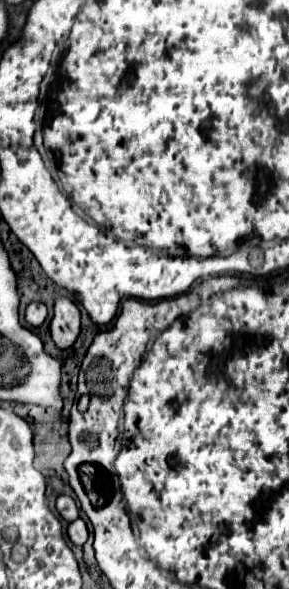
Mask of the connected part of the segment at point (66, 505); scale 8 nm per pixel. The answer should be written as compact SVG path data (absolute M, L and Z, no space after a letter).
M59 495L57 497L57 511L65 521L73 521L75 517L79 517L79 509L75 505L75 499L69 495Z

